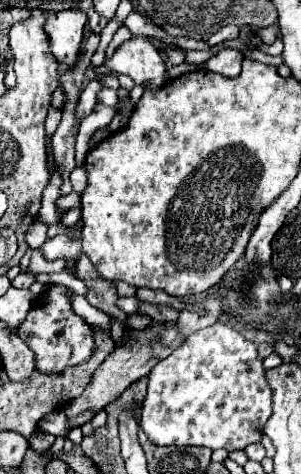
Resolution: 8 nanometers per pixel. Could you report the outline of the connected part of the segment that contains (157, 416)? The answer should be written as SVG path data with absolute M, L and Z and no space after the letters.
M216 323L212 327L206 327L194 335L190 335L178 349L174 349L172 355L168 355L166 359L158 361L150 375L148 375L148 393L144 397L144 407L142 407L142 419L140 425L144 429L144 433L148 435L148 439L154 445L176 445L176 447L186 447L186 445L200 445L200 447L208 447L208 449L228 449L228 451L236 451L236 449L246 449L250 443L258 443L262 439L262 429L268 421L272 413L272 389L266 381L266 369L262 367L262 361L258 359L258 349L252 341L244 339L242 333L238 333L236 329L232 329L230 325L224 323Z

